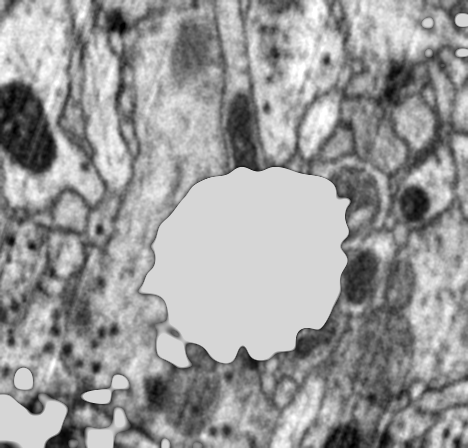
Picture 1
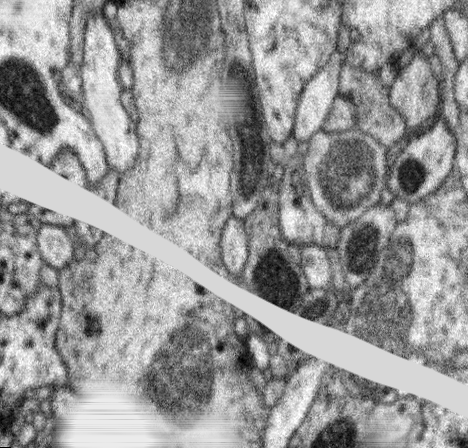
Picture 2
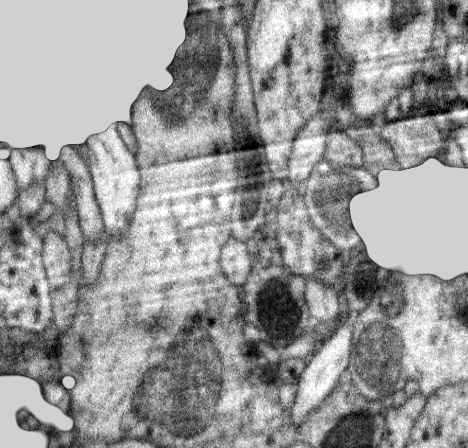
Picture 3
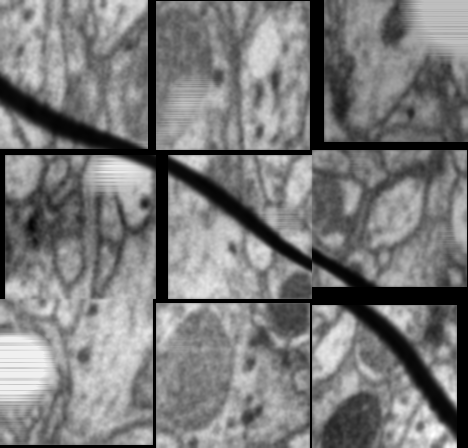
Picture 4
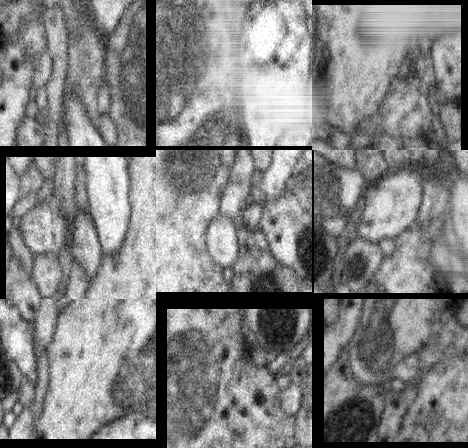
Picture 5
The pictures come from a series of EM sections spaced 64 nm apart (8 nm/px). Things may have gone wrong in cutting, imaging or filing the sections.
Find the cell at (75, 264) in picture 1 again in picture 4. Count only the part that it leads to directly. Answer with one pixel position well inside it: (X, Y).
(69, 252)

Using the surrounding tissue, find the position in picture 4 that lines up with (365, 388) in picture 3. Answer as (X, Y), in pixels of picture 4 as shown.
(370, 373)

